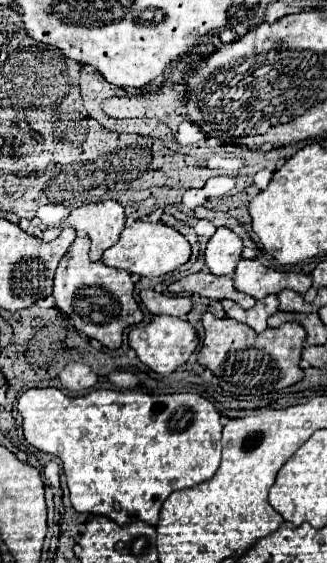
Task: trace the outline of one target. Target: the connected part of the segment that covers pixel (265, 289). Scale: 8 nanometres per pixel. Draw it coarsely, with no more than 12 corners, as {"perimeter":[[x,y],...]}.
{"perimeter":[[241,259],[233,275],[237,291],[255,299],[283,289],[303,295],[305,273],[273,271]]}

